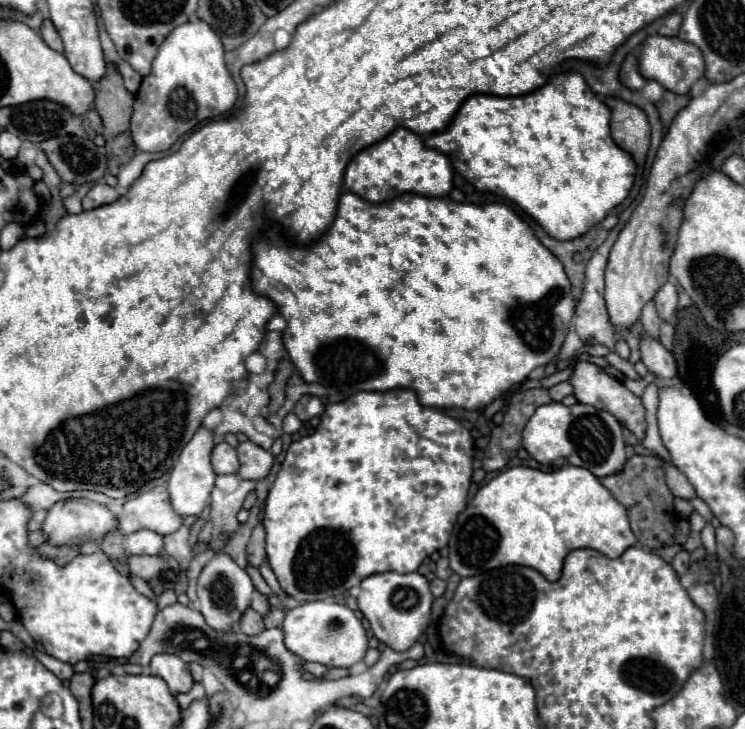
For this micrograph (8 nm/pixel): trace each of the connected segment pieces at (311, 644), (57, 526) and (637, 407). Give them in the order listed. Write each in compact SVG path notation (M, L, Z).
M318 600L290 608L286 612L282 632L284 644L290 652L300 656L304 662L318 662L326 668L350 668L360 662L368 650L368 636L362 622L346 604L338 602Z
M68 498L68 500L60 500L56 502L50 510L48 516L44 520L42 530L48 534L48 542L54 546L62 546L62 544L84 544L88 540L100 540L108 530L114 530L118 526L116 516L106 510L104 506L86 500L86 498Z
M576 362L572 376L568 380L574 388L574 394L578 398L578 402L582 404L590 404L596 406L600 410L608 410L612 416L616 416L620 422L624 422L628 426L628 430L632 430L636 434L638 440L644 438L646 432L646 420L644 420L644 406L640 402L638 396L634 396L620 380L612 378L610 374L606 374L602 368L598 368L596 364L590 362Z

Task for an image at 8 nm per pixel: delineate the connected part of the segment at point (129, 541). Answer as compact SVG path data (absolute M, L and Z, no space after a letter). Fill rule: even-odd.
M138 530L138 532L132 532L130 536L124 536L124 546L128 554L154 556L154 554L160 554L162 544L164 544L164 538L150 530Z

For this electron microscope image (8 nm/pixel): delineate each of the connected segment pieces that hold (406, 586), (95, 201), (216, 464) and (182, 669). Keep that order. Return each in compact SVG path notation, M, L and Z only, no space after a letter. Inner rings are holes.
M382 572L362 580L360 594L358 594L358 608L364 618L370 622L374 636L384 642L386 646L402 652L408 650L420 634L426 630L430 620L430 606L432 606L432 592L428 580L418 574L398 574L398 572Z
M98 182L90 188L90 192L86 194L86 198L82 200L82 208L84 210L92 210L92 208L98 208L98 206L104 206L104 204L110 204L114 200L118 200L118 190L108 186L106 182Z
M220 442L212 450L212 468L216 474L234 474L238 472L238 454L228 442Z
M170 654L154 656L150 662L150 674L164 678L172 694L188 692L194 684L190 676L190 668L180 656L170 656Z

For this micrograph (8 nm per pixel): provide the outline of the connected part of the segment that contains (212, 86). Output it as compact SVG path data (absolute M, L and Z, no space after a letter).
M204 20L186 22L174 28L160 44L152 60L152 72L136 92L130 124L132 140L144 152L164 152L200 122L228 112L236 98L236 84L224 64L224 48L218 34Z

